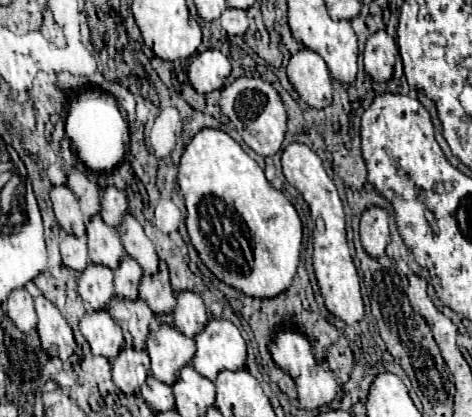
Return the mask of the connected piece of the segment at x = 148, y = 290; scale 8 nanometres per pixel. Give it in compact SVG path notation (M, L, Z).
M159 262L157 276L143 276L139 298L147 302L147 306L155 314L171 314L175 310L175 294L169 284L169 272L165 262Z

